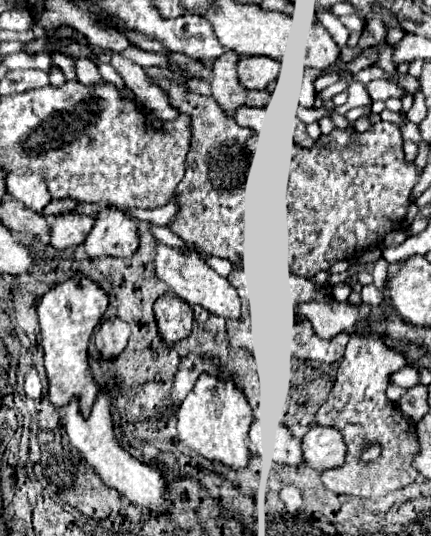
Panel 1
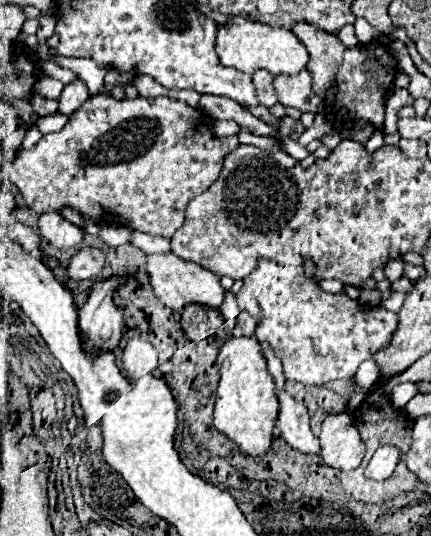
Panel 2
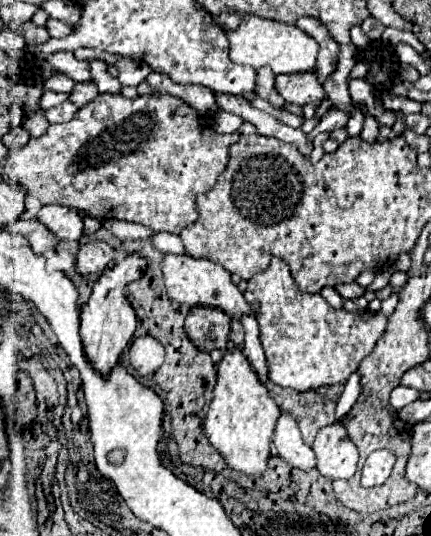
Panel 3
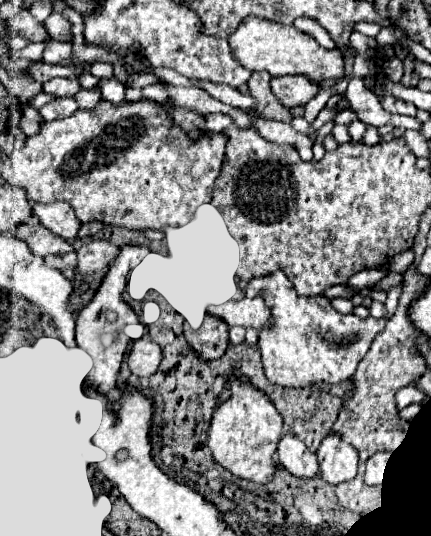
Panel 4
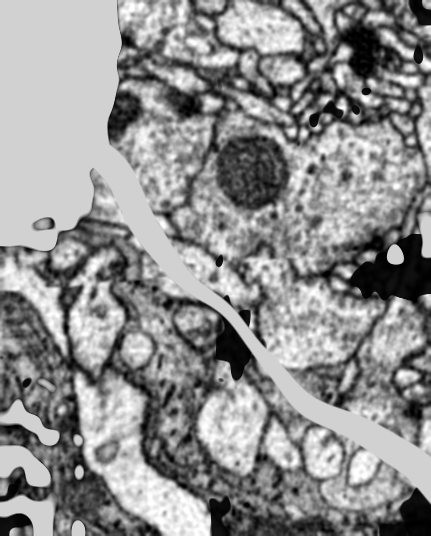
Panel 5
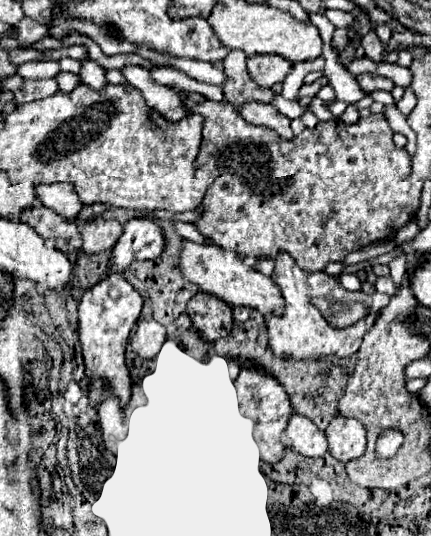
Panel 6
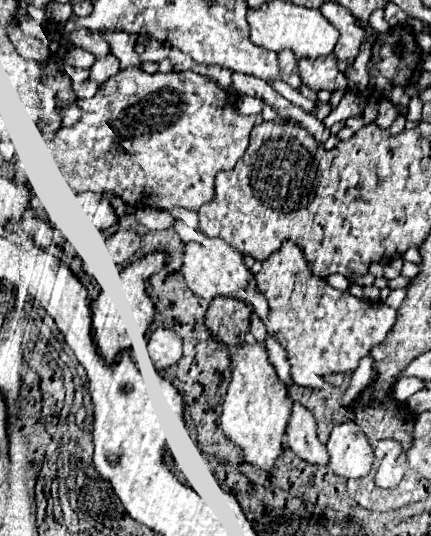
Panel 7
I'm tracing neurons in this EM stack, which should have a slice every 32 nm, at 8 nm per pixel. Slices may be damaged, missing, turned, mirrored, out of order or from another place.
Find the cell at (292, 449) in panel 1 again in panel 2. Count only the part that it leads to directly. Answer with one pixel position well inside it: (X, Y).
(293, 424)

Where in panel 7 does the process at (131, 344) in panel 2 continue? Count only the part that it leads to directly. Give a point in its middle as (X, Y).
(165, 348)

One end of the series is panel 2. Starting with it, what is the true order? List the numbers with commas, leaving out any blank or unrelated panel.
2, 7, 3, 5, 4, 6, 1

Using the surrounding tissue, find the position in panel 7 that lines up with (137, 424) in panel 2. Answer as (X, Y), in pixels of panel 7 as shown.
(131, 431)

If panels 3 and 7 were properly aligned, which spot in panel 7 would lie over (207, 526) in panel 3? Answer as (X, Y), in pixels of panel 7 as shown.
(206, 529)

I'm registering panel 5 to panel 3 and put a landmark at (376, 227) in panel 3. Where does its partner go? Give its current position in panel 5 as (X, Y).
(365, 205)

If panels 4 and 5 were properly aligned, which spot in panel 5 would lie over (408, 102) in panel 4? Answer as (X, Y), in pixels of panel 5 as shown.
(392, 84)

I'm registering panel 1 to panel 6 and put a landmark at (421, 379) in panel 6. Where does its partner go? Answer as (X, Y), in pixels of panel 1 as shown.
(401, 389)

